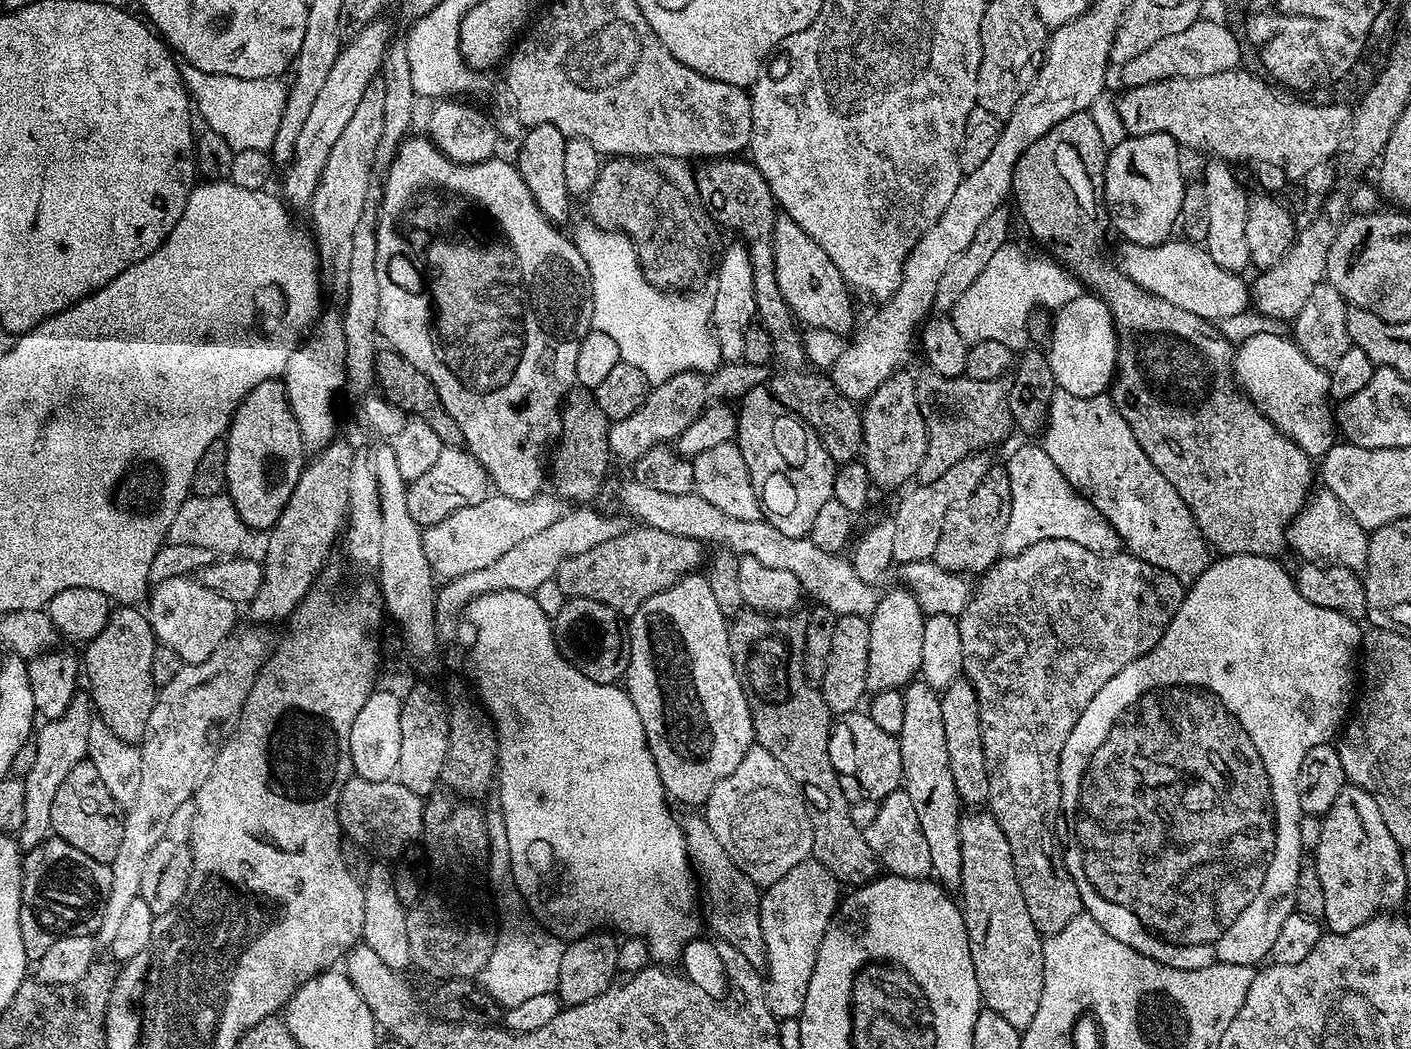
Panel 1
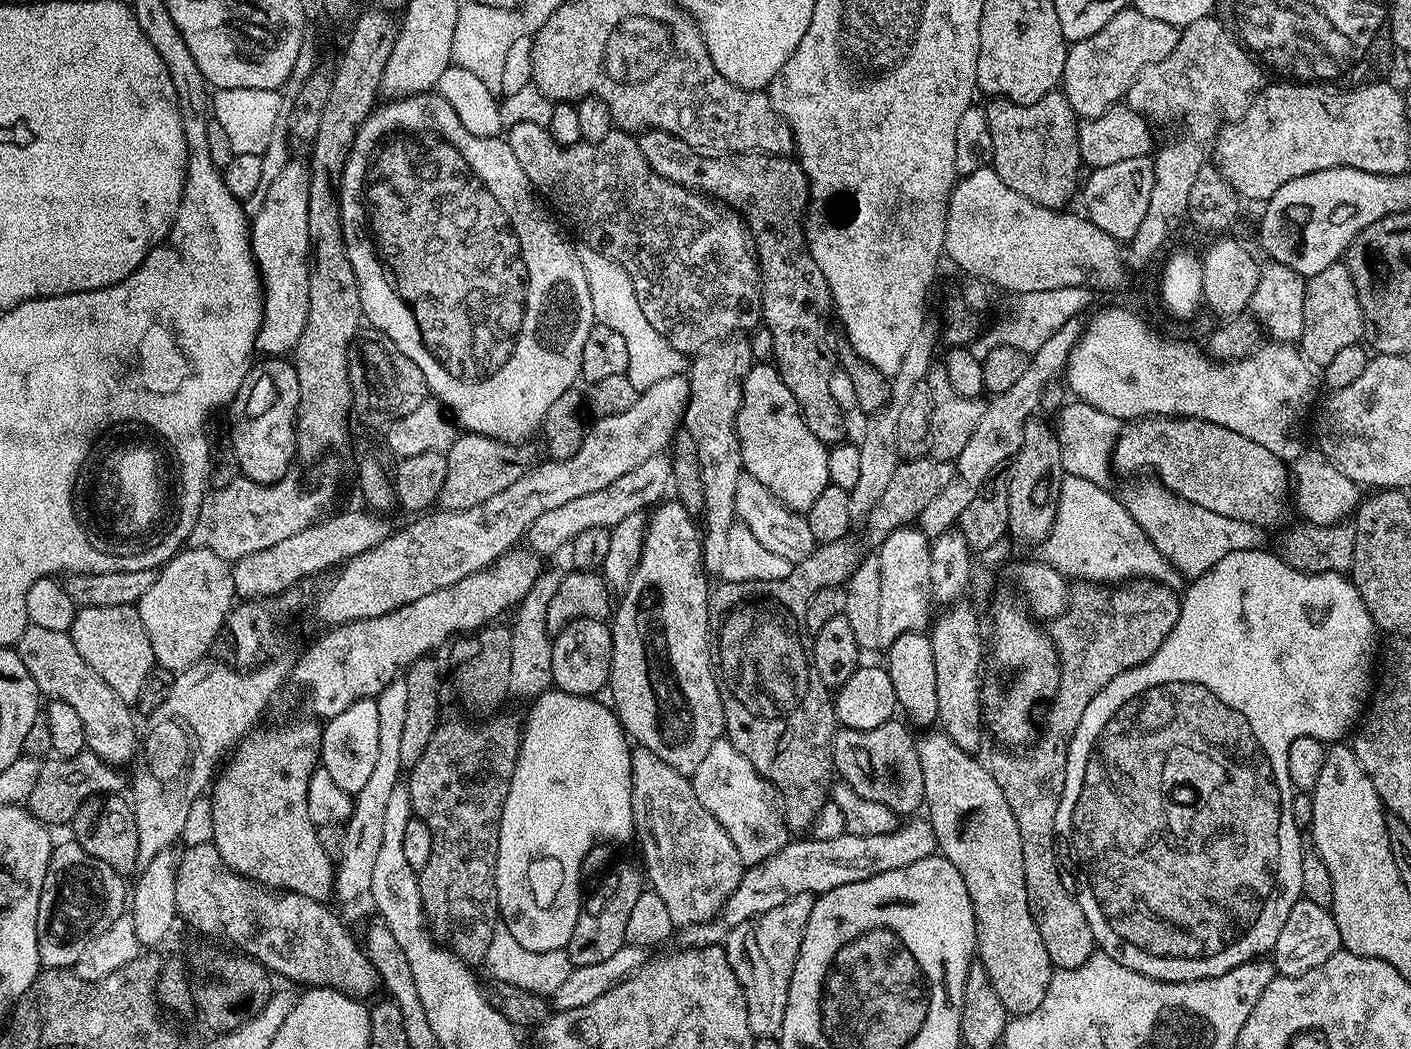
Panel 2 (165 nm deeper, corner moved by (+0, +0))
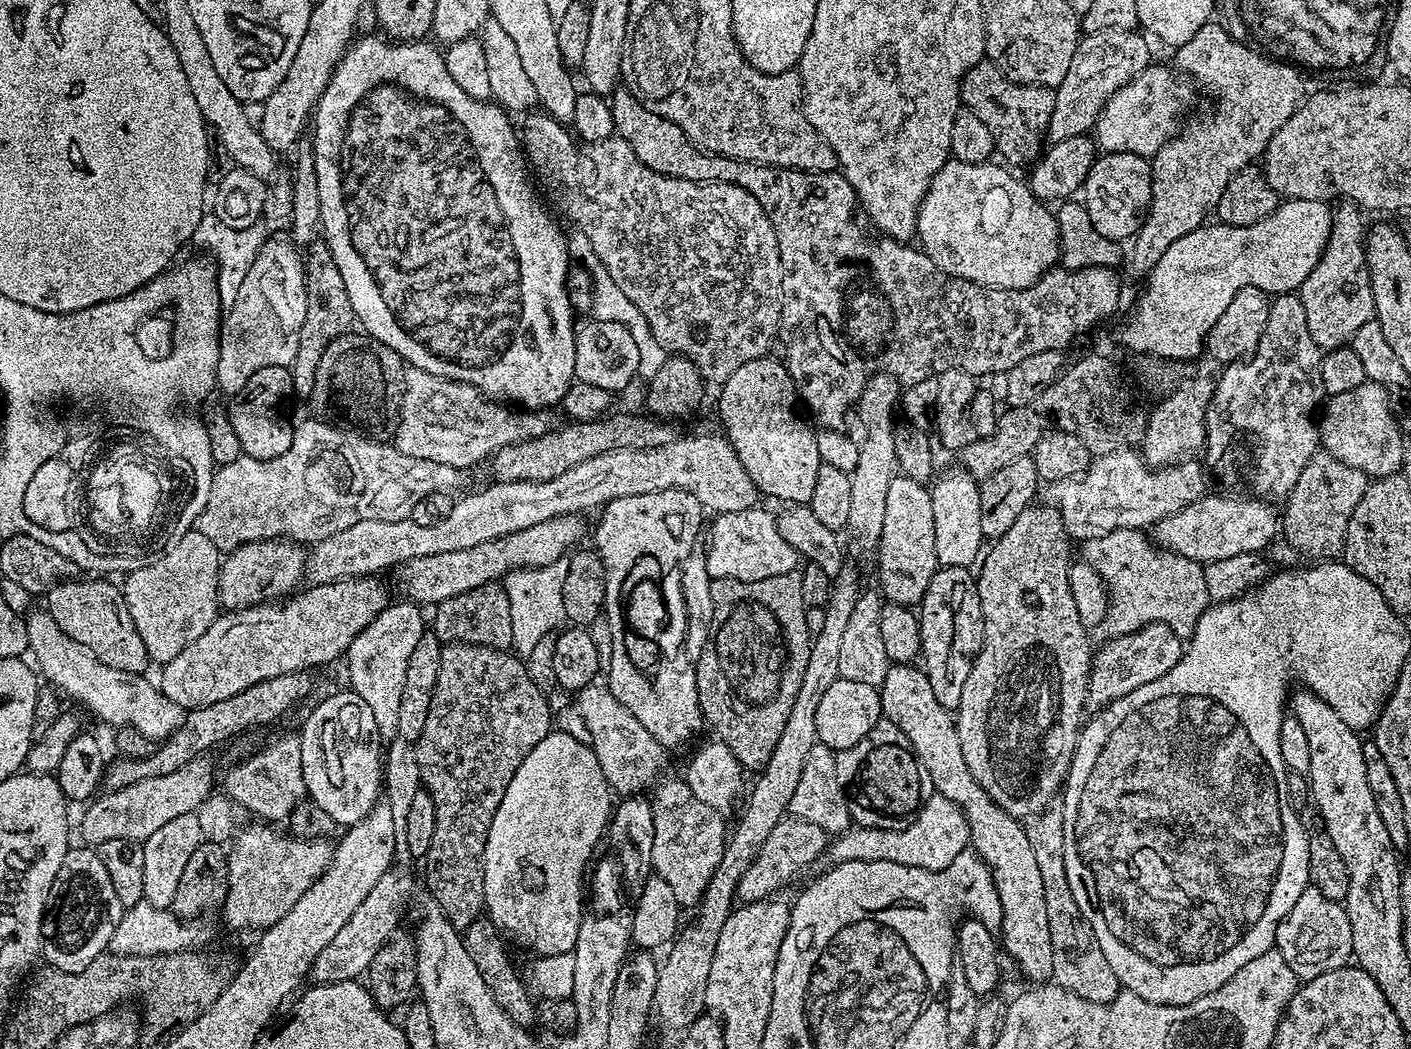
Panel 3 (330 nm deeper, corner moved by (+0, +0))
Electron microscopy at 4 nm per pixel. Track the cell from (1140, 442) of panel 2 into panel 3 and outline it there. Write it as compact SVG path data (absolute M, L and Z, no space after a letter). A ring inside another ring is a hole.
M1131 447L1119 449L1105 456L1097 456L1087 469L1079 475L1061 480L1055 485L1055 507L1060 509L1060 517L1069 537L1076 542L1102 538L1111 531L1123 528L1151 529L1162 518L1198 502L1209 491L1206 468L1199 459L1185 458L1178 464L1152 467L1144 461L1143 455Z

